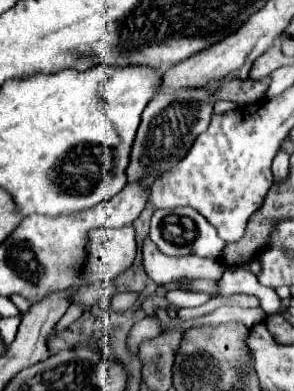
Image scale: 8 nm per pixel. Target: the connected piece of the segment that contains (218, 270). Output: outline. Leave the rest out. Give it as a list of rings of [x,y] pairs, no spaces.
[[[150,237],[142,243],[142,265],[148,273],[148,277],[156,285],[172,283],[178,279],[220,279],[226,271],[224,265],[220,265],[216,259],[198,259],[196,255],[184,255],[184,257],[170,257],[160,253],[156,245],[152,245]]]

